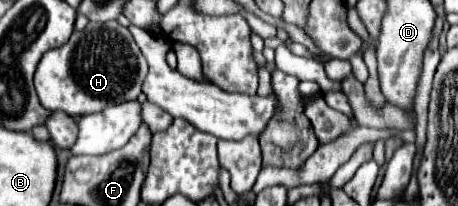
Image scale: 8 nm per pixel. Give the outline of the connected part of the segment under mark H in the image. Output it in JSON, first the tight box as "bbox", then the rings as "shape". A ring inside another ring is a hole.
{"bbox":[35,21,147,115],"shape":[[[117,21],[113,23],[89,23],[83,31],[75,31],[71,39],[43,55],[43,59],[37,65],[35,71],[35,89],[39,95],[39,101],[45,109],[49,111],[63,111],[67,115],[89,115],[103,111],[107,105],[117,105],[125,103],[131,99],[137,99],[141,93],[143,79],[147,75],[147,61],[141,55],[133,35],[129,33],[127,27],[119,25]]]}

